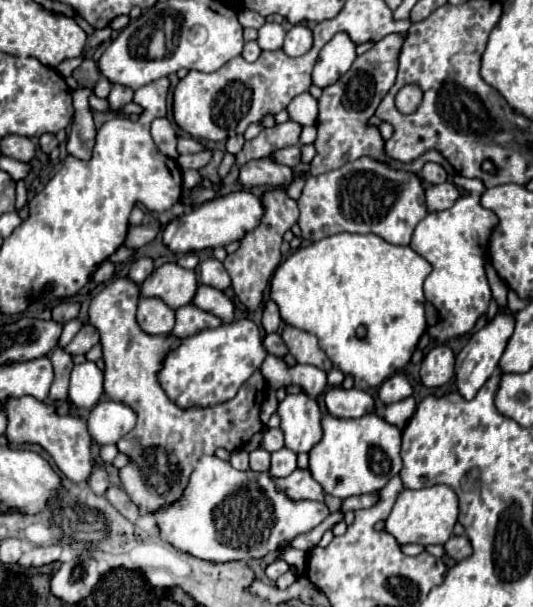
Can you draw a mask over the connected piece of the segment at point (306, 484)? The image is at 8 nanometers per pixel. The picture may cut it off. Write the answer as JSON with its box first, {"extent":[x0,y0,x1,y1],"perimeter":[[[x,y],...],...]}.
{"extent":[273,469,325,501],"perimeter":[[[295,469],[291,475],[287,475],[283,479],[273,477],[273,483],[275,483],[277,491],[285,493],[293,501],[301,501],[301,499],[323,501],[323,495],[325,495],[321,485],[311,477],[311,473],[307,469]]]}

